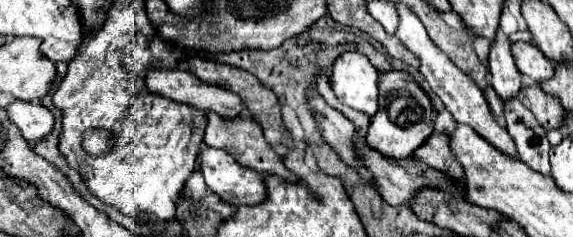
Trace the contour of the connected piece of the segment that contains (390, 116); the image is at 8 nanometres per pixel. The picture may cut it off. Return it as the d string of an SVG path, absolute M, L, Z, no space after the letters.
M388 71L380 75L380 99L378 99L378 113L372 117L366 143L368 147L380 151L384 157L392 161L408 159L414 155L416 147L426 143L426 139L434 131L436 111L424 93L424 89L412 79L406 71Z

